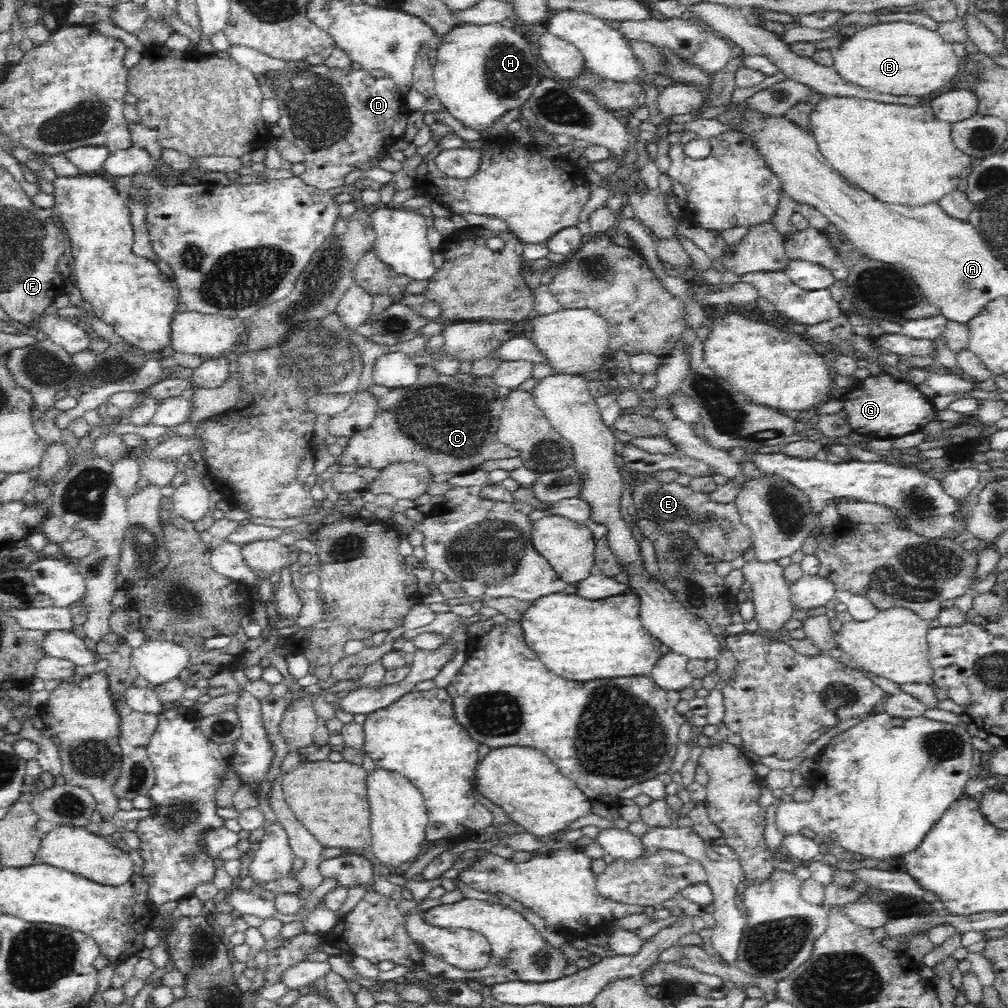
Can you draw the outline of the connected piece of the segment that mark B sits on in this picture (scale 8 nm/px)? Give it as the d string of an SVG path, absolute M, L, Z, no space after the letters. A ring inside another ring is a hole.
M906 21L881 22L866 28L860 28L846 42L833 50L833 67L838 74L853 85L863 86L865 89L874 89L882 94L894 96L919 96L938 92L942 86L948 85L960 70L959 59L952 50L950 42L942 39L937 31Z

